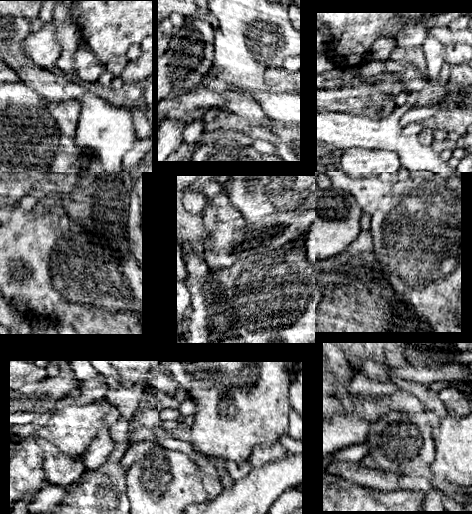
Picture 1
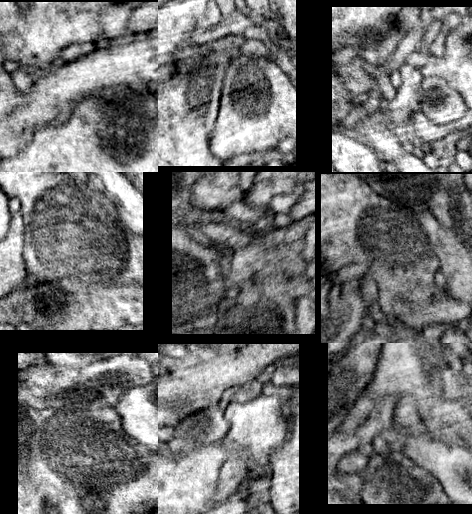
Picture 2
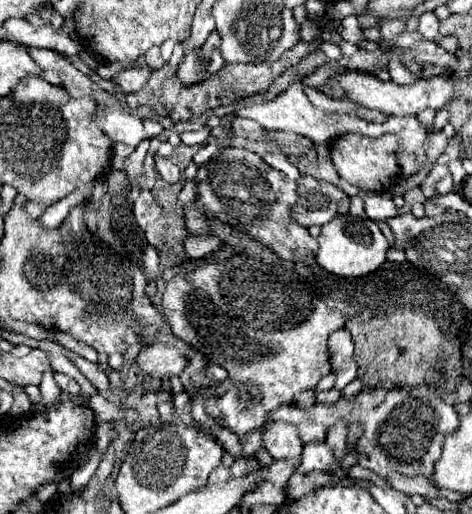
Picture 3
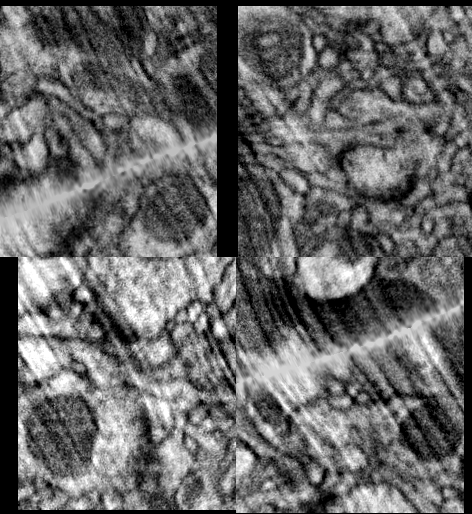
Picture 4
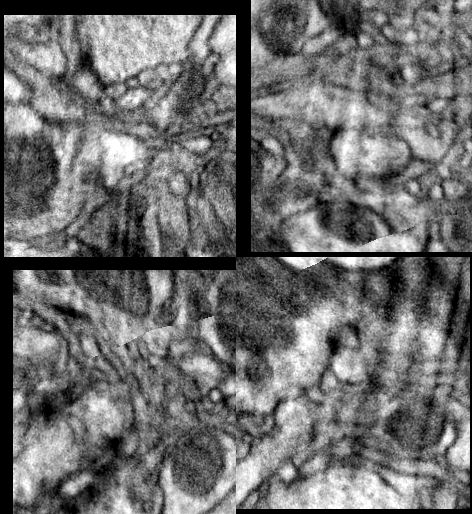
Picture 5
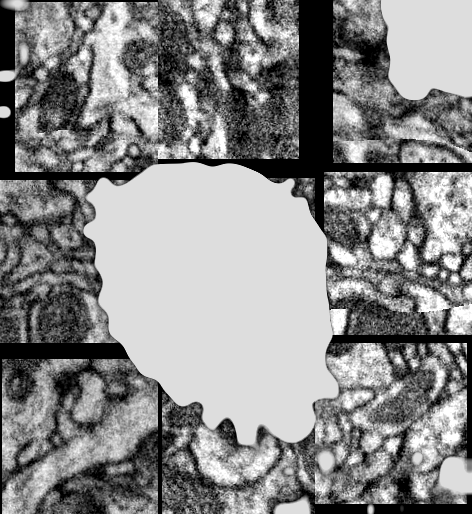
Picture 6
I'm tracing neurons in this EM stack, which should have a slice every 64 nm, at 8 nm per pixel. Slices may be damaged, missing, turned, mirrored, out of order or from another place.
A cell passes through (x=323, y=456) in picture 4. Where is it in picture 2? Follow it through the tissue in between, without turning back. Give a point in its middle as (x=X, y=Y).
(x=77, y=50)

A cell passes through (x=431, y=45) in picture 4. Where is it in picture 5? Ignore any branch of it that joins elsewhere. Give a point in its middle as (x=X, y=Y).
(x=428, y=35)

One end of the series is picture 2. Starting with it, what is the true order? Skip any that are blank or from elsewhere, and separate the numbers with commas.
2, 6, 1, 5, 3, 4

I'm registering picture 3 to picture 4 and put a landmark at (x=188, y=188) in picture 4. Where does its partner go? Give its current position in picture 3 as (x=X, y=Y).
(x=171, y=436)

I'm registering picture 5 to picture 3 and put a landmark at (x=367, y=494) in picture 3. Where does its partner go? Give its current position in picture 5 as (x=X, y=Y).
(x=378, y=475)

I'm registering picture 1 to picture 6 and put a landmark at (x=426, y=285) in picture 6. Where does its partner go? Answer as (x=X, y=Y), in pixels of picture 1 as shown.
(x=88, y=92)

